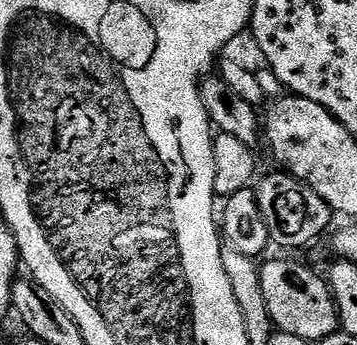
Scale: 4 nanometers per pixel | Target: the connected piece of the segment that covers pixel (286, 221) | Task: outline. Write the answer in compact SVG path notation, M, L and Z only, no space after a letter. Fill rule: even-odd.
M277 173L270 175L256 187L260 213L270 234L270 242L278 247L306 247L318 239L326 230L329 232L332 212L330 206L308 184L300 182L293 175ZM330 227L330 228L329 228Z

